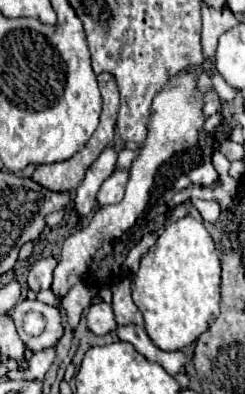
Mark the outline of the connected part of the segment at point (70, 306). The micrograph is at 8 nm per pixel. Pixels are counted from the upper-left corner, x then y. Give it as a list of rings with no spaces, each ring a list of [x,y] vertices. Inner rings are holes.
[[[86,283],[74,285],[64,295],[62,305],[64,305],[64,311],[66,311],[66,325],[64,325],[66,331],[74,331],[78,327],[82,311],[90,305],[90,299],[92,299],[92,289]]]

